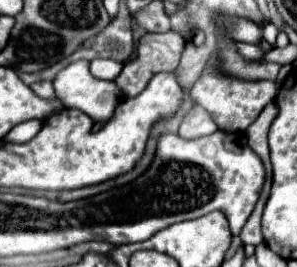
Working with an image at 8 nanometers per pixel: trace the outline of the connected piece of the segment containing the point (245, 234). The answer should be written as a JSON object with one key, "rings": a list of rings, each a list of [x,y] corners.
{"rings":[[[264,191],[264,195],[262,195],[262,199],[258,201],[258,205],[256,205],[256,209],[254,209],[254,213],[250,215],[250,219],[248,219],[248,223],[242,227],[242,231],[240,231],[240,239],[242,239],[242,243],[244,245],[260,245],[260,243],[264,243],[264,237],[262,237],[262,231],[260,231],[260,219],[262,219],[262,211],[264,211],[264,205],[266,205],[266,191]]]}

